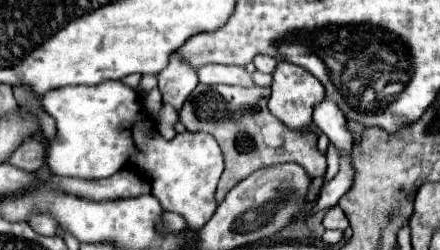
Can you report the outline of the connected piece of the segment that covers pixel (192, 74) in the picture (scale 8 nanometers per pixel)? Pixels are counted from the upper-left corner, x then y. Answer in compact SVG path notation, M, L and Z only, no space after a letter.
M172 52L170 64L158 74L158 88L162 92L164 102L180 110L180 106L196 88L196 84L198 84L196 70L184 58L180 58L178 52Z

